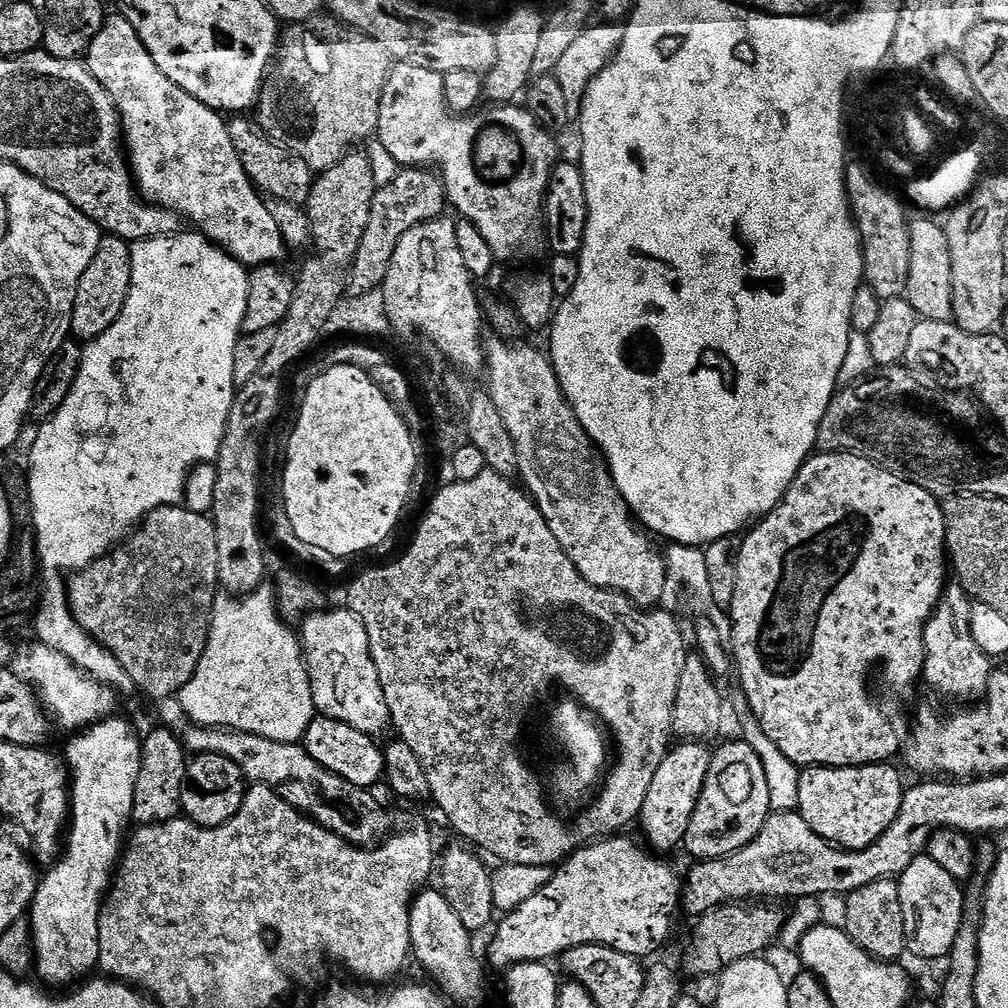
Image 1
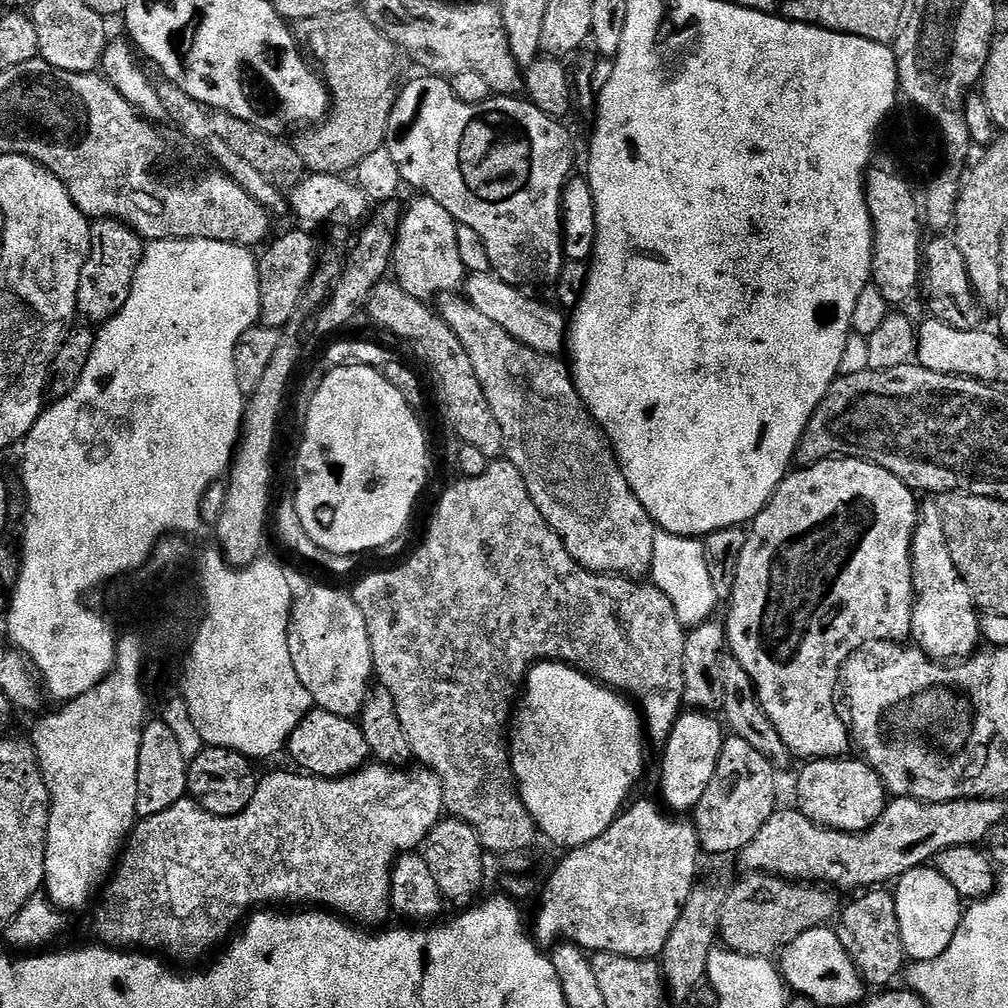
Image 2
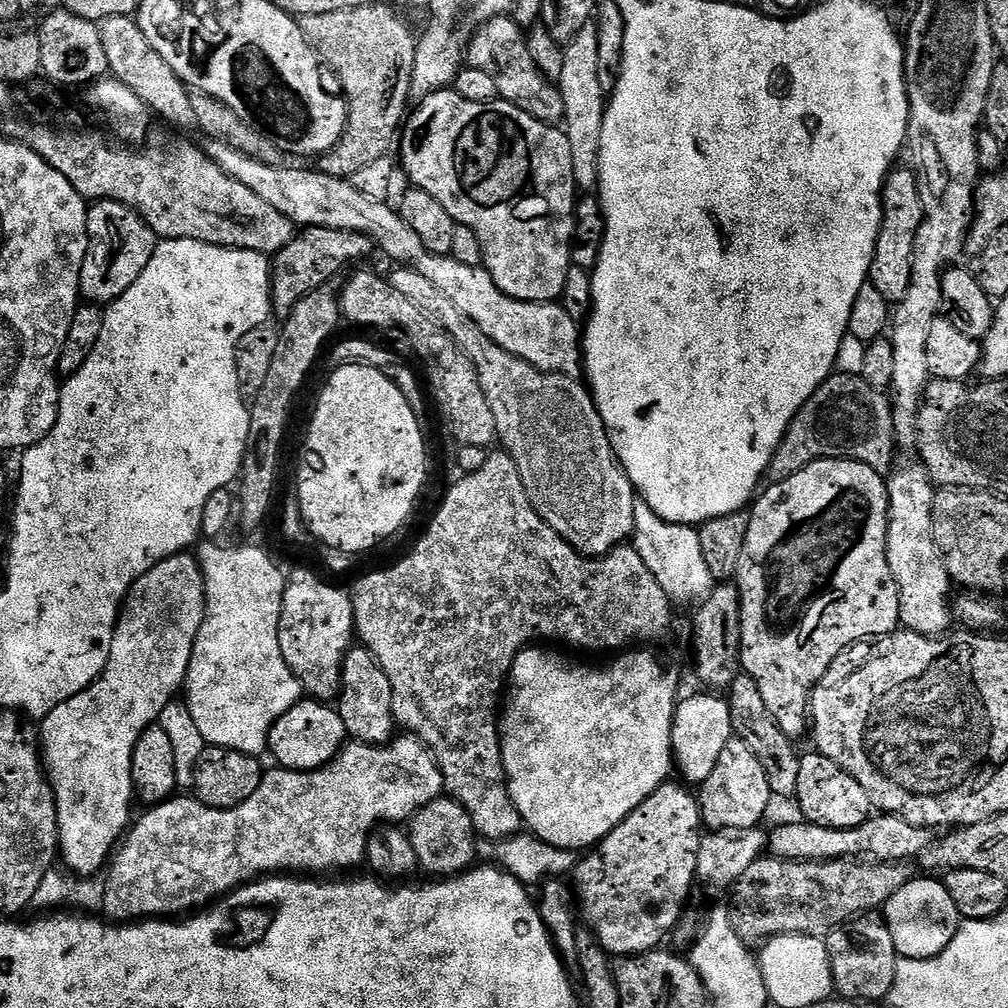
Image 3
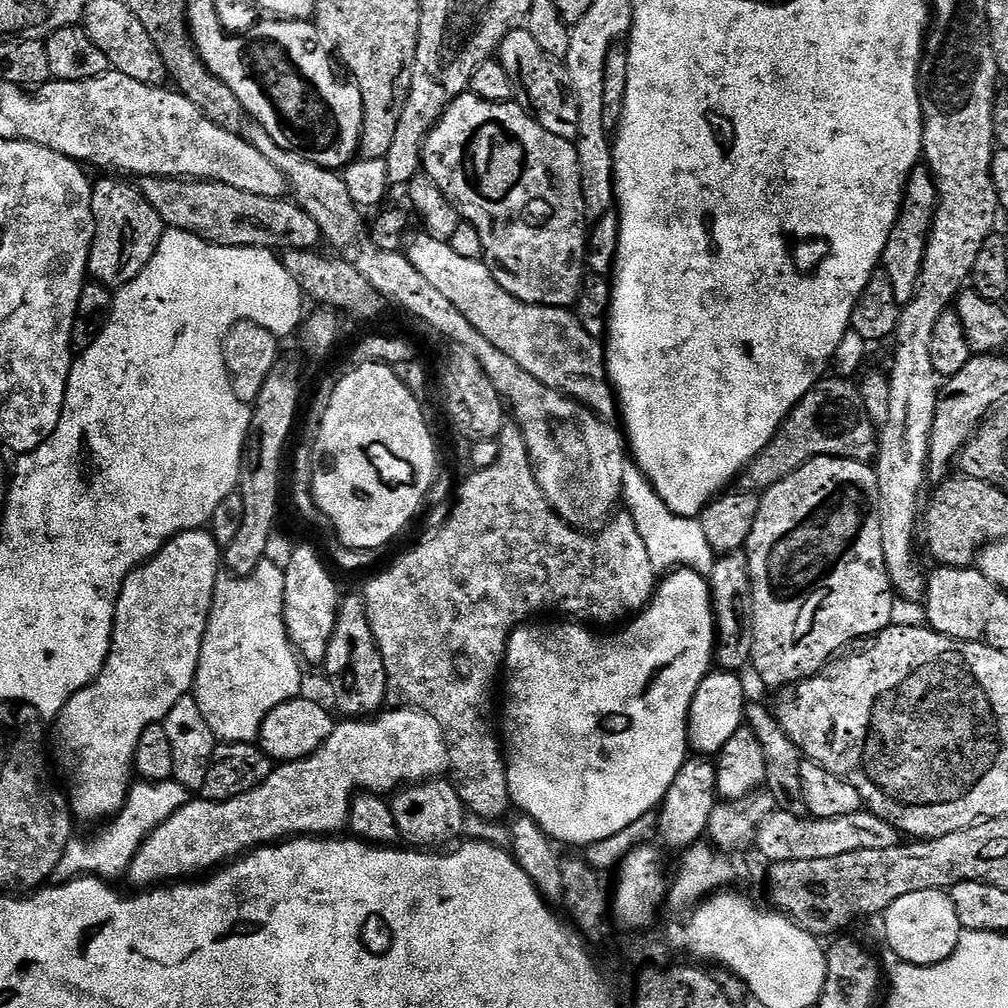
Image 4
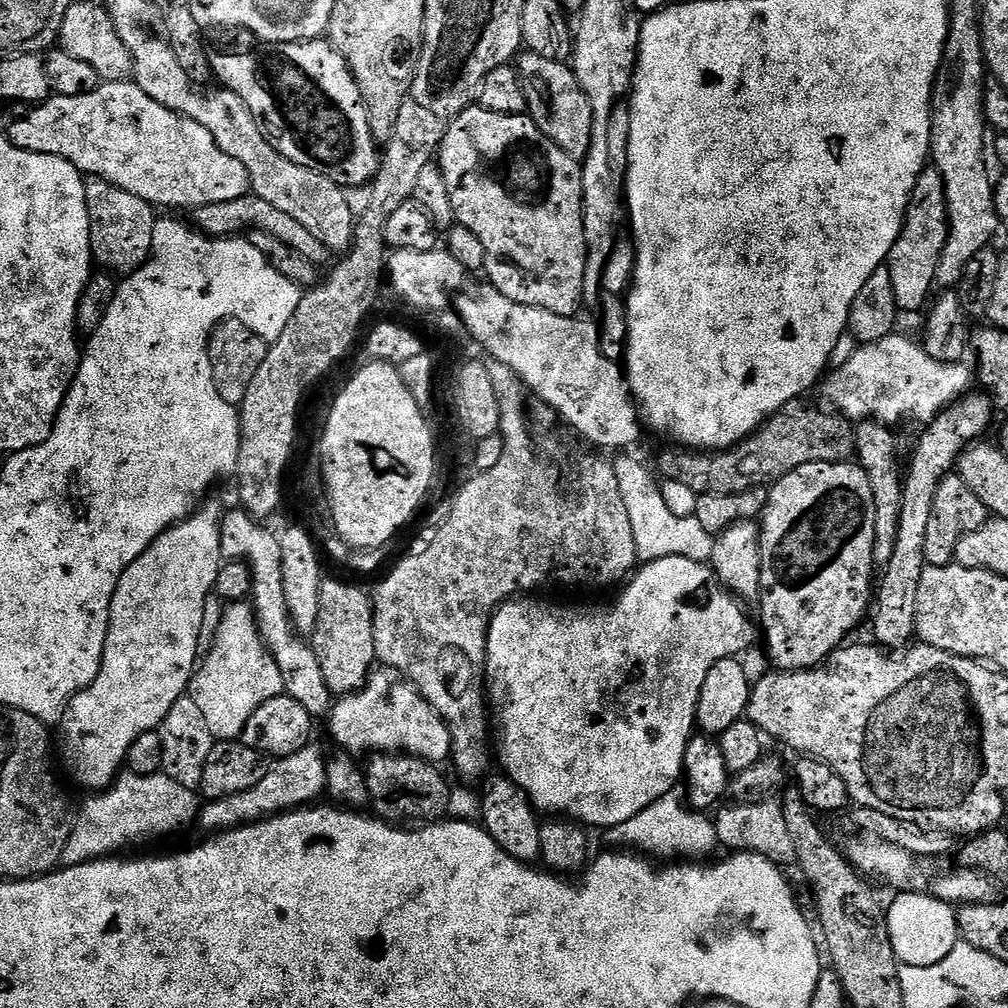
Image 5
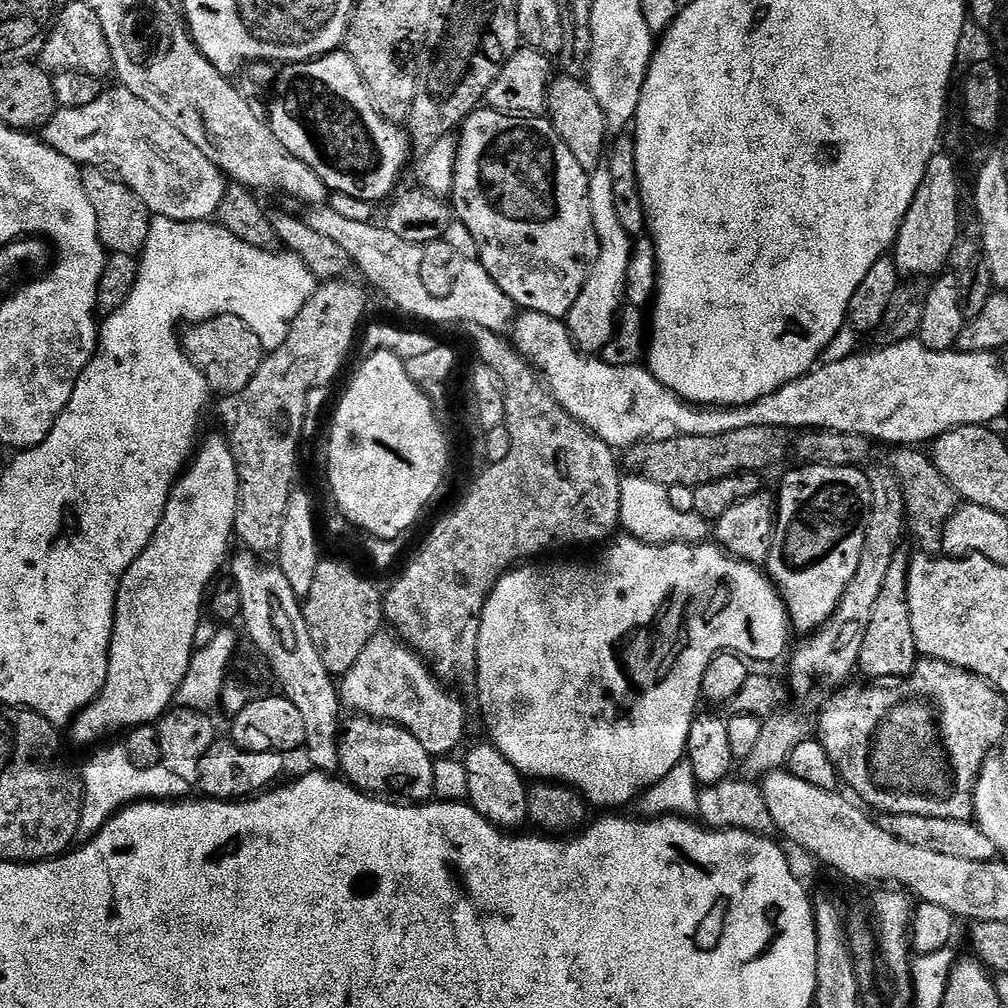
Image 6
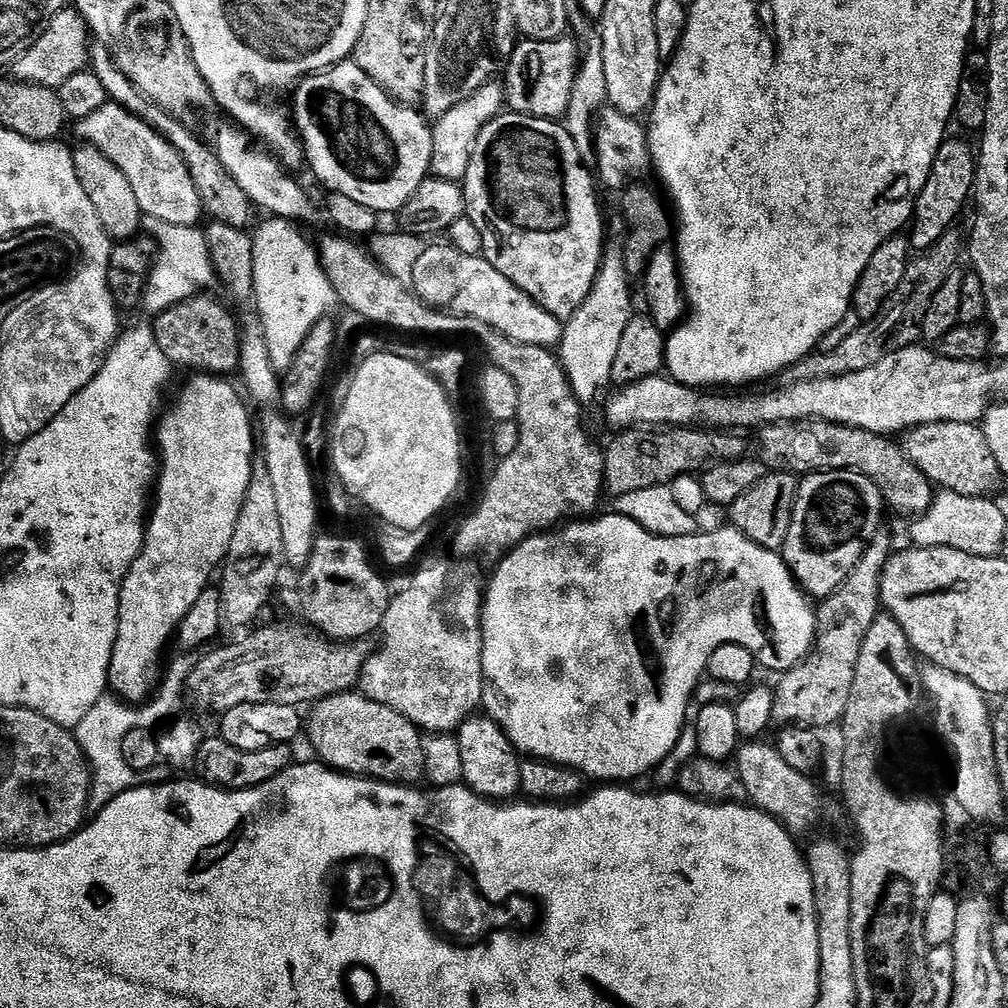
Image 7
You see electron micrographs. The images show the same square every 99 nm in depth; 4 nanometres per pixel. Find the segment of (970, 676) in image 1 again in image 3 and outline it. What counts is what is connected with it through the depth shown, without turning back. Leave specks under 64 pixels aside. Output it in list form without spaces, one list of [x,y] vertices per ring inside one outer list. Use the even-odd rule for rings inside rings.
[[[912,458],[898,468],[887,477],[886,483],[888,561],[900,591],[900,623],[907,631],[923,636],[939,636],[947,633],[954,624],[954,608],[950,600],[948,604],[948,595],[954,589],[954,581],[948,575],[946,562],[934,542],[936,488],[919,459]]]

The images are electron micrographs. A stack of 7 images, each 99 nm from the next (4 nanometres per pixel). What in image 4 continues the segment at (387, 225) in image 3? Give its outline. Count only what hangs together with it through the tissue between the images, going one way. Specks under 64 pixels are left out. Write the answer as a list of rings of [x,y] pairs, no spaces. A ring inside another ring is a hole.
[[[419,234],[407,241],[406,255],[408,261],[446,298],[457,310],[462,313],[486,339],[498,349],[506,358],[514,358],[526,374],[530,374],[542,386],[554,389],[555,392],[562,392],[565,396],[571,396],[578,404],[583,404],[589,412],[600,417],[601,420],[611,421],[618,412],[618,401],[614,395],[614,389],[608,379],[606,367],[606,352],[602,347],[601,341],[586,330],[582,330],[580,320],[575,311],[566,308],[547,308],[537,304],[524,304],[518,298],[506,294],[502,286],[490,274],[490,270],[484,265],[483,259],[471,260],[462,258],[459,254],[454,254],[451,243],[447,240],[439,240],[427,234]]]

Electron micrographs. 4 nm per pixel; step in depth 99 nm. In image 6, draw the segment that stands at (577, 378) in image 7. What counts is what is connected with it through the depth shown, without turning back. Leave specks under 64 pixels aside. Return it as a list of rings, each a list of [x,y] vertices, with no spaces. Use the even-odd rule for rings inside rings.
[[[601,166],[588,177],[590,190],[590,214],[594,218],[596,246],[594,259],[588,269],[588,277],[582,286],[582,294],[578,294],[578,302],[570,310],[566,318],[568,333],[581,352],[585,354],[603,353],[604,347],[616,332],[616,321],[620,318],[620,310],[626,303],[626,270],[630,268],[630,254],[634,243],[633,237],[619,220],[614,203],[614,182],[607,166]]]

